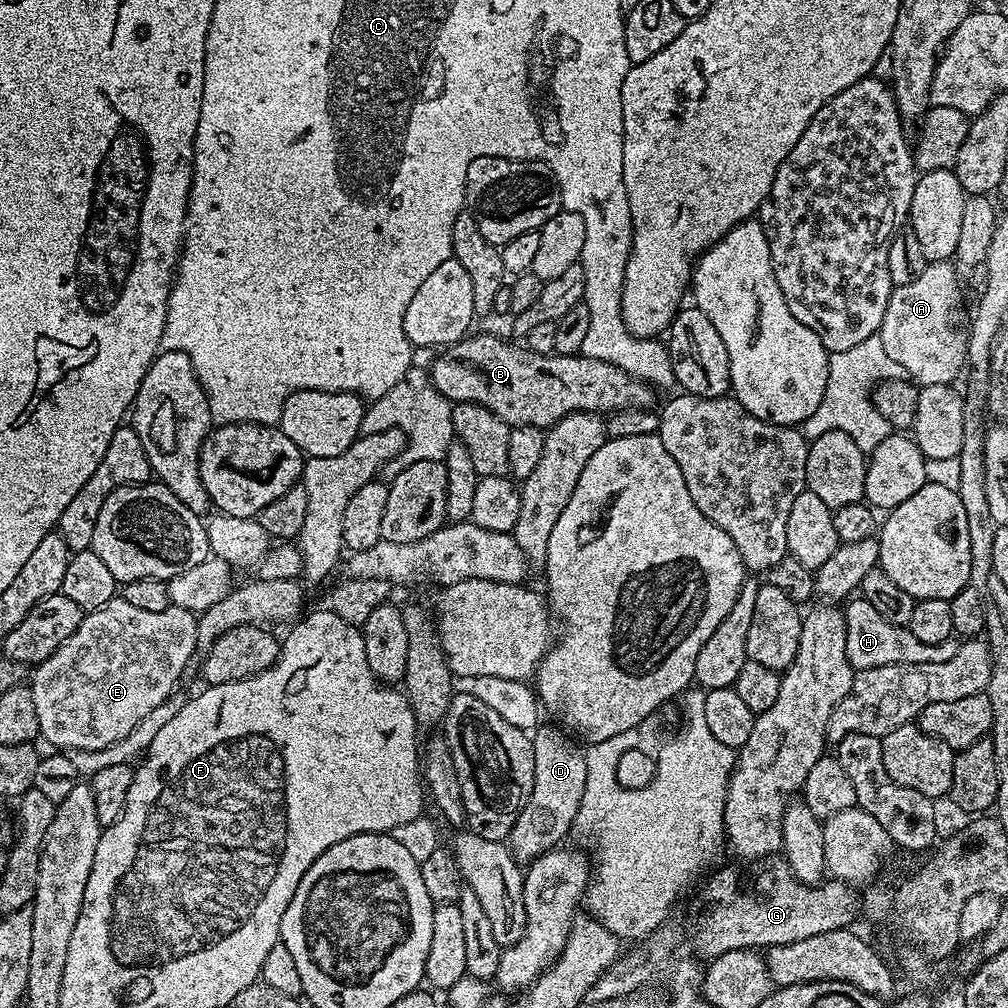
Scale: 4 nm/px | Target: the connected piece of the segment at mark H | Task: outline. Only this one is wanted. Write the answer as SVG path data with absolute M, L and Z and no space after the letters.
M852 598L843 605L846 622L846 658L853 669L873 668L874 666L890 666L891 664L933 664L946 662L946 658L954 658L958 644L955 639L937 644L918 642L914 634L903 624L891 624L870 606L863 598Z

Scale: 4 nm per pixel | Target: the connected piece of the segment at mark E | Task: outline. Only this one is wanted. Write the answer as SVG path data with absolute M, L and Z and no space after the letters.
M113 598L110 602L106 602L106 606L87 613L84 621L78 626L78 630L74 630L74 634L70 634L70 638L66 638L66 642L62 642L62 646L58 646L58 650L54 650L54 654L50 654L50 658L46 658L31 669L30 687L34 698L34 710L38 710L39 735L49 739L59 750L69 748L90 751L102 750L103 747L108 747L112 743L118 742L119 739L124 739L130 731L138 726L146 714L149 714L156 706L161 706L165 699L177 691L176 683L179 682L180 675L187 668L192 654L198 650L196 643L197 619L197 613L190 610L169 606L161 611L145 611L140 607L130 606L130 603L121 598Z

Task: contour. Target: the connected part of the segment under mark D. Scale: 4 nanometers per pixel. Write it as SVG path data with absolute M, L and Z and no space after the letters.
M555 723L546 724L531 733L534 750L534 790L526 806L516 815L516 821L506 841L512 849L512 855L520 862L531 862L552 851L563 841L560 839L568 831L573 831L578 806L586 790L585 749L563 727Z

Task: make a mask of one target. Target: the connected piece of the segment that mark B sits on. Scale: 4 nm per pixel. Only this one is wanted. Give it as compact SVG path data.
M469 334L457 344L449 344L439 353L440 357L430 367L430 377L435 386L451 402L480 404L489 408L502 422L510 426L525 424L545 430L562 418L575 412L611 414L635 408L652 408L655 405L657 389L644 380L626 374L610 362L586 358L582 355L558 356L542 352L530 352L527 347L507 344L496 336L475 336Z

